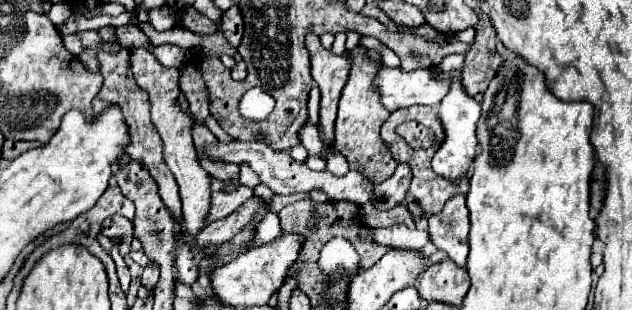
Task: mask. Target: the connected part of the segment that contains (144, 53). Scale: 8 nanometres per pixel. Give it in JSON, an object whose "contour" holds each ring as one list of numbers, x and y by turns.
{"contour":[[152,43,142,45,138,49,132,49,132,71,136,83,148,93,150,97,150,107,152,107,152,123,156,125,160,137,162,137,162,153,168,169,172,171,178,187,180,187,180,199,182,199,182,215,184,215,184,229,186,235,194,241,196,235,204,229,208,213,210,213,210,197,212,197,212,177,200,167,198,155,192,143,192,129,194,129,194,119,190,117,188,111,180,107,180,69,178,67,164,67,154,51]]}

